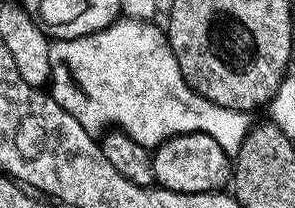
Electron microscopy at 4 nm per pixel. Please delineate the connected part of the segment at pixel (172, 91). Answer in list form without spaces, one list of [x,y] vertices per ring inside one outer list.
[[[120,18],[105,30],[82,36],[80,40],[52,43],[49,94],[92,134],[98,133],[98,128],[103,130],[114,126],[148,150],[158,148],[171,136],[184,136],[194,132],[209,134],[209,138],[213,138],[221,150],[234,158],[251,130],[252,117],[246,112],[234,112],[225,106],[217,106],[194,92],[181,74],[181,66],[171,45],[167,43],[166,35],[160,29],[158,32],[153,25],[154,23],[143,20]]]

